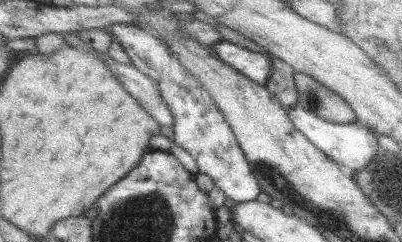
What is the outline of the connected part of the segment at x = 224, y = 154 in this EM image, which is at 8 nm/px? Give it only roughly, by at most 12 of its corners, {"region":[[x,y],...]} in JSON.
{"region":[[108,29],[159,85],[173,141],[238,203],[264,192],[232,126],[164,40]]}

